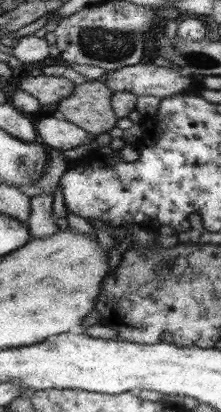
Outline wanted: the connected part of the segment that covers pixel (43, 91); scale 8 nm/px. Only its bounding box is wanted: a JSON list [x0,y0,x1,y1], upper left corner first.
[18,74,75,106]

